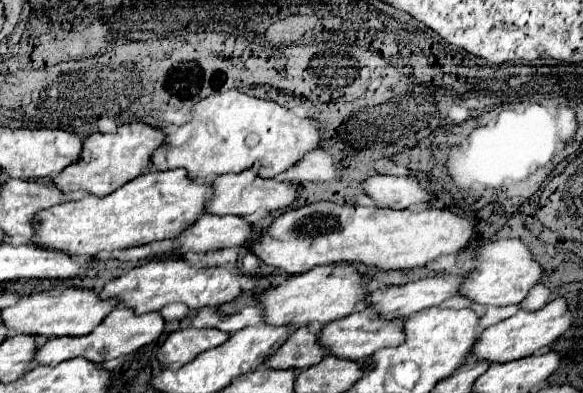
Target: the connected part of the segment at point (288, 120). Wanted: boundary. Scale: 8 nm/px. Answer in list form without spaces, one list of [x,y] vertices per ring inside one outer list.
[[[239,90],[213,94],[193,108],[193,120],[171,130],[165,146],[153,154],[157,170],[185,168],[189,176],[211,180],[227,172],[241,172],[253,164],[261,164],[261,176],[275,176],[295,166],[307,152],[323,142],[323,128],[309,118],[293,114],[277,102],[247,96]]]

